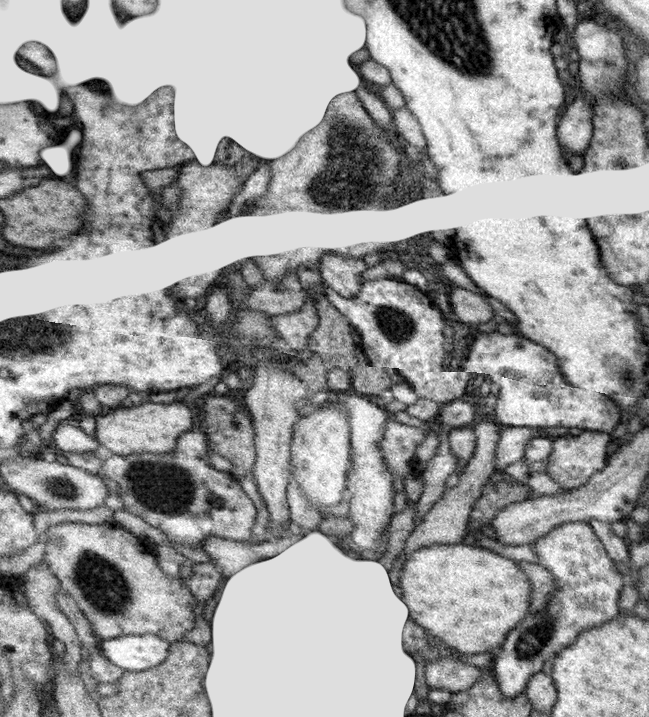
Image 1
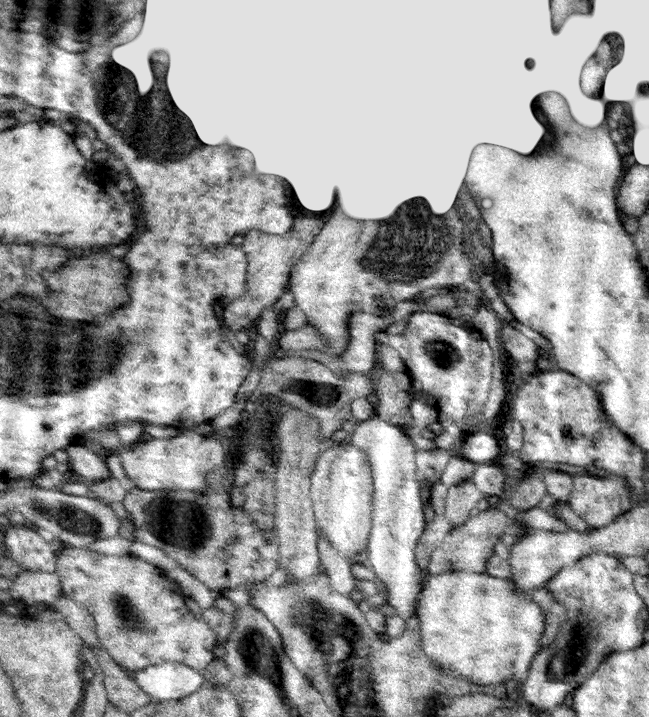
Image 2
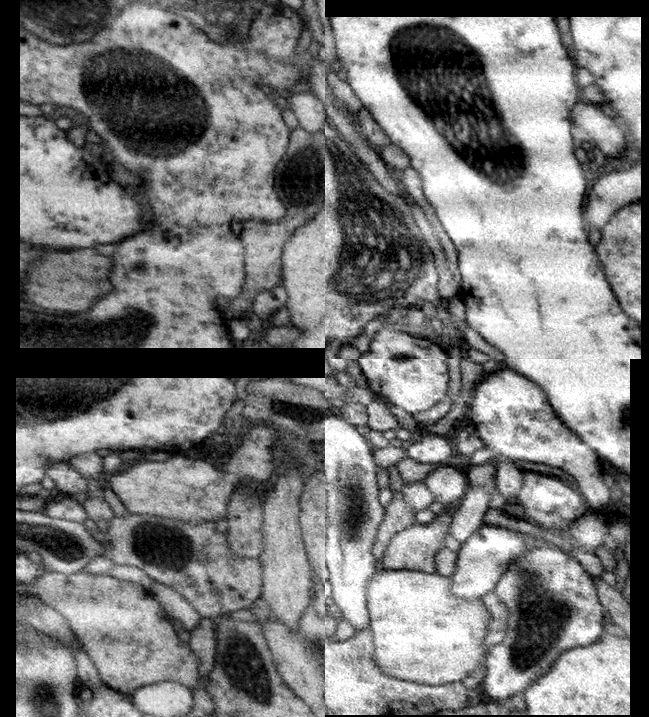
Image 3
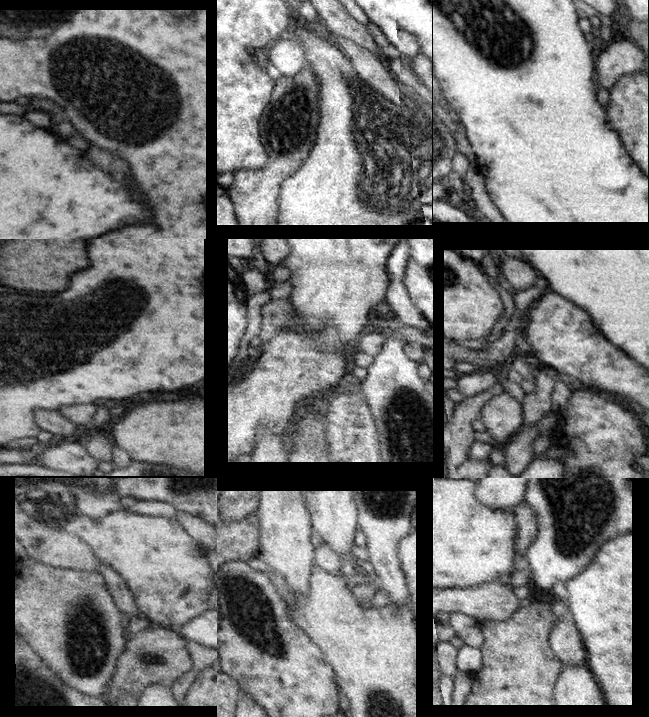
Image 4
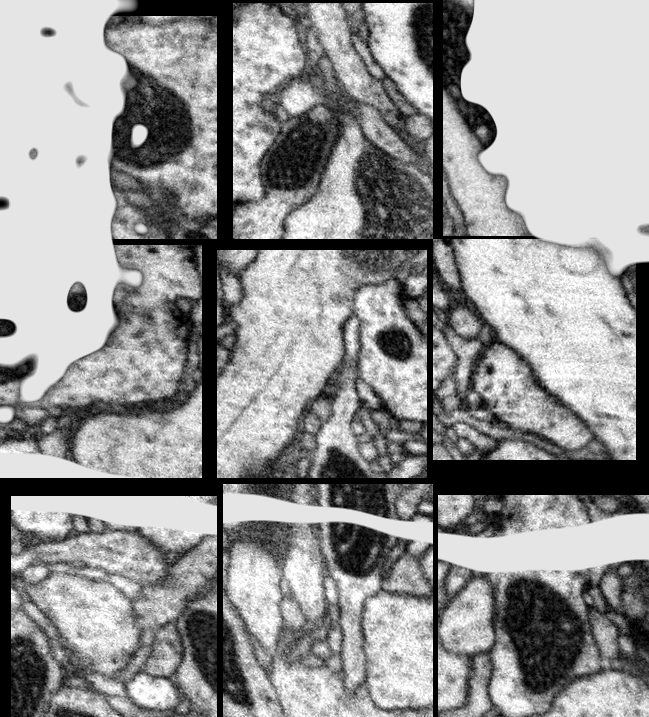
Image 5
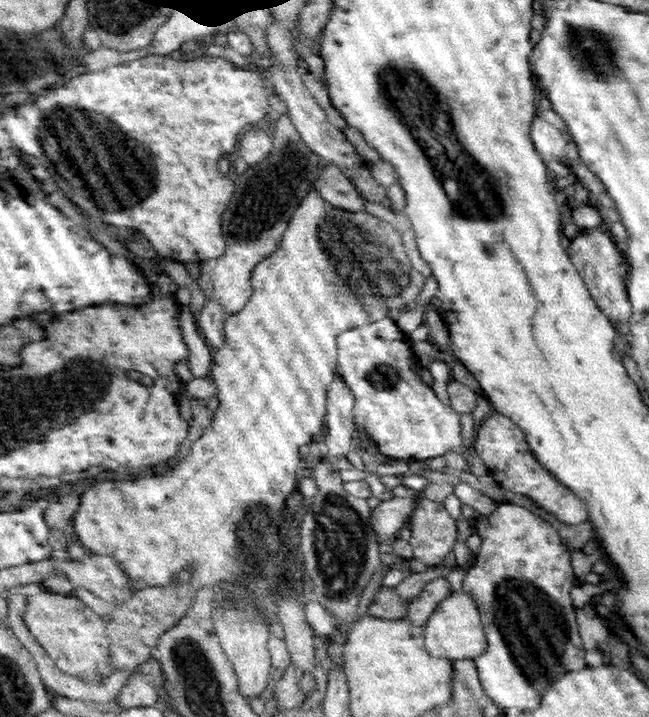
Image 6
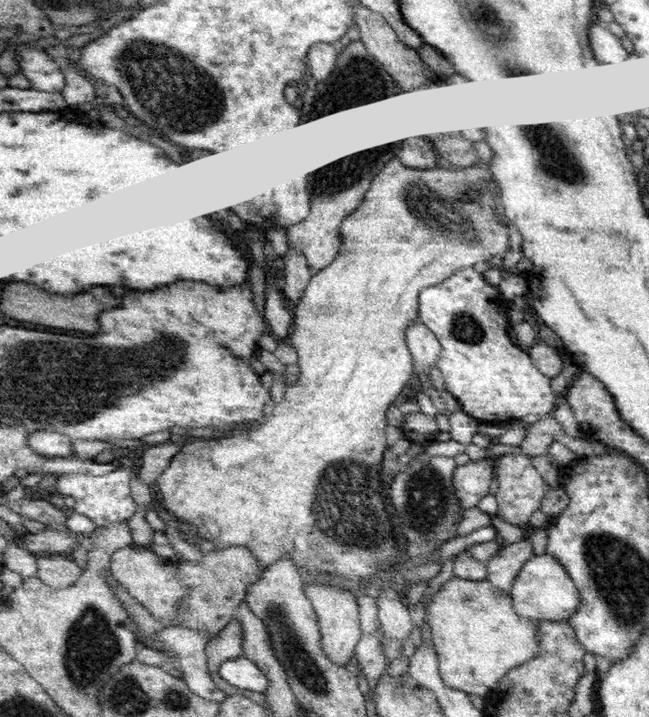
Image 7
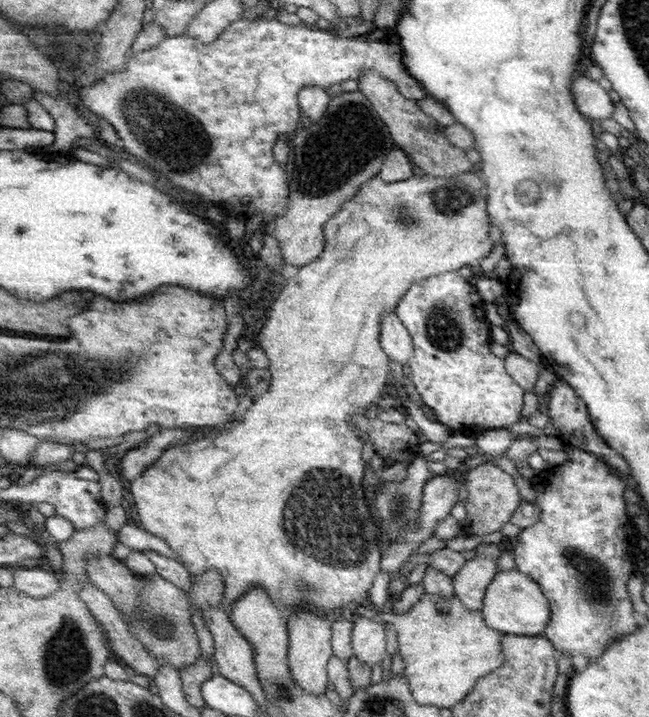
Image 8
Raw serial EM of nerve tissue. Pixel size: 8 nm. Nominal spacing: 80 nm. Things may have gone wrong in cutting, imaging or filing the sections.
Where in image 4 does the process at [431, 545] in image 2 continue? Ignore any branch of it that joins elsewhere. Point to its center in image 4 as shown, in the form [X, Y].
[458, 434]

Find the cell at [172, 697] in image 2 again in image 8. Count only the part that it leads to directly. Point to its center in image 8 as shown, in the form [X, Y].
[221, 694]

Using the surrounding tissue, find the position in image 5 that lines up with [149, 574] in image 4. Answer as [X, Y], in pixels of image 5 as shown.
[85, 635]

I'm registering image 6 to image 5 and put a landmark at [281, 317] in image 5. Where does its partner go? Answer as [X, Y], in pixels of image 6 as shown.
[268, 368]

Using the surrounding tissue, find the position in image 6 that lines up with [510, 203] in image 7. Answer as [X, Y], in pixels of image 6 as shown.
[429, 243]

